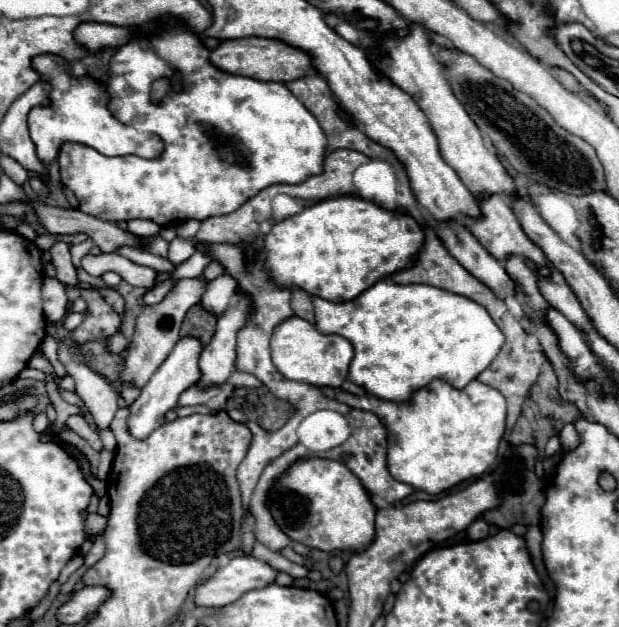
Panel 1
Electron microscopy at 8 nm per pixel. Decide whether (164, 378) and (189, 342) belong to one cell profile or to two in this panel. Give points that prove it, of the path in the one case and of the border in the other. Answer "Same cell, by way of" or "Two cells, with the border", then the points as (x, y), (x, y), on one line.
Same cell, by way of (175, 361)

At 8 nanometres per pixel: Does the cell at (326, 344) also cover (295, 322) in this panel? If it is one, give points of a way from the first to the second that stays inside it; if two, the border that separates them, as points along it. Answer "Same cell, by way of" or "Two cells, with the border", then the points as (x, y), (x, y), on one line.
Same cell, by way of (319, 346)

